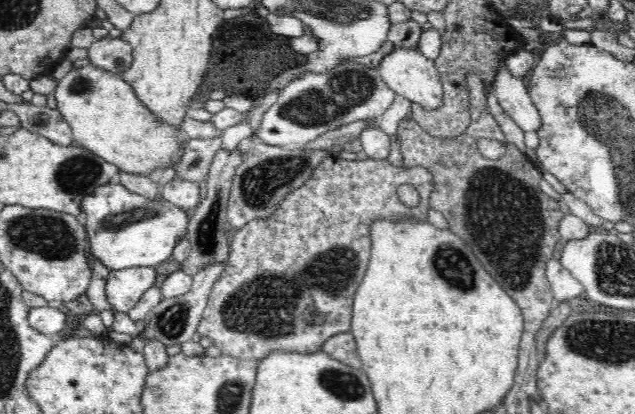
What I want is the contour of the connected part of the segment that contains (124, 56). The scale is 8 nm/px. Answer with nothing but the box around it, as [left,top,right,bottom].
[88,37,132,73]

